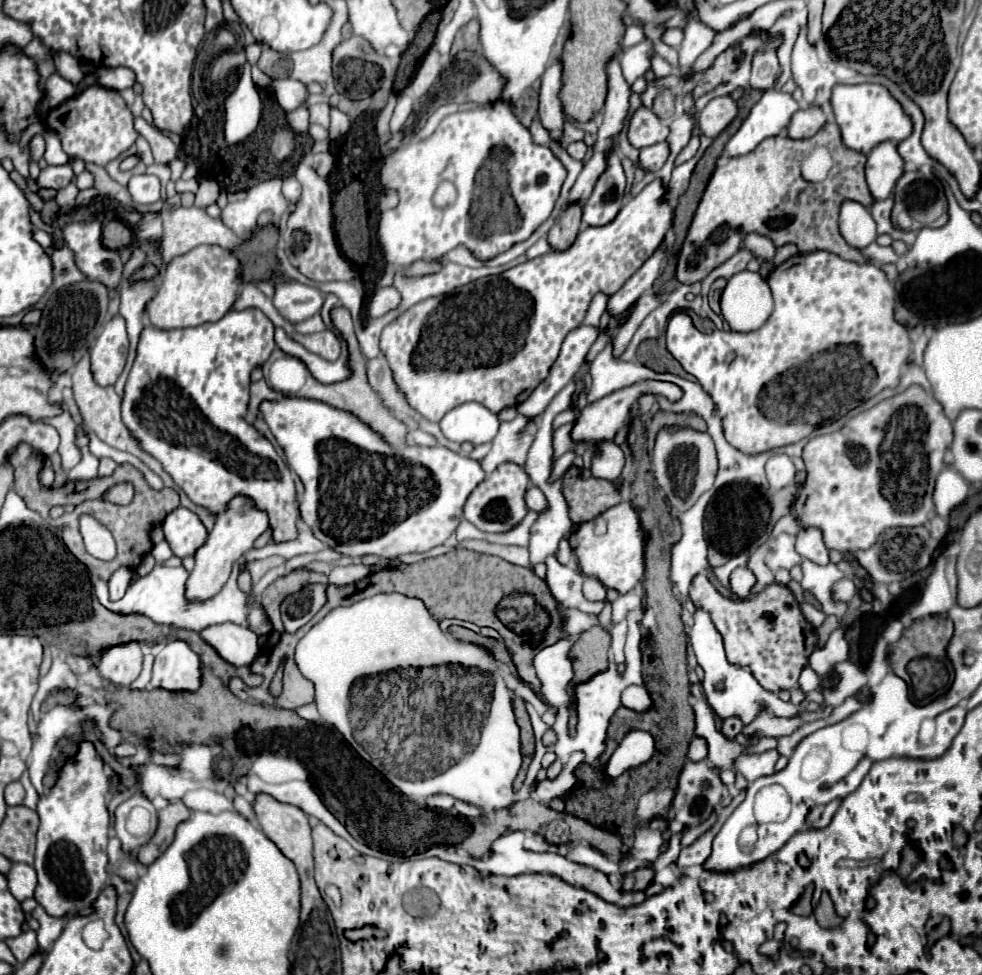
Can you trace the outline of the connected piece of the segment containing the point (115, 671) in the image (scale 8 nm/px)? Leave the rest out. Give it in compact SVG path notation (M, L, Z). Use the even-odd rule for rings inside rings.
M120 643L108 647L108 651L100 651L96 669L106 683L112 683L114 687L130 687L142 671L142 661L144 655L140 643Z

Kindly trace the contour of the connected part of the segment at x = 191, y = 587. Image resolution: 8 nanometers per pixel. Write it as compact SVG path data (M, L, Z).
M234 497L228 505L228 511L220 513L216 517L216 525L210 531L204 547L196 551L196 565L194 571L188 577L188 587L186 587L186 601L190 603L204 603L212 599L228 581L232 565L248 551L252 549L252 543L258 535L262 535L268 529L268 517L262 511L256 511L252 503L246 497Z

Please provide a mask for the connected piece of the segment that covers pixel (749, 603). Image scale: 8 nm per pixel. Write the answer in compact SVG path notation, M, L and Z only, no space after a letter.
M694 577L690 599L698 609L710 613L716 631L724 637L730 663L750 667L752 675L768 691L778 693L780 689L792 689L796 685L802 667L808 665L808 657L816 649L816 633L804 619L788 587L772 583L750 599L734 601L720 595L708 577Z

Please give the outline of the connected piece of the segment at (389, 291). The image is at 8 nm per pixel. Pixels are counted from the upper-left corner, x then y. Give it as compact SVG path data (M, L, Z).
M384 287L378 289L372 299L370 299L370 307L368 307L368 315L370 317L382 317L384 313L388 313L390 309L394 309L400 303L400 293L394 287Z

